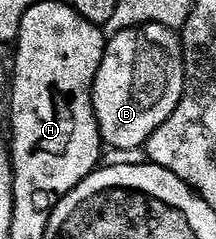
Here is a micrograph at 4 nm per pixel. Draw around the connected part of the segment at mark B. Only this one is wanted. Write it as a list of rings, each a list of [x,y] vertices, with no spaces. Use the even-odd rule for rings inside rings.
[[[154,23],[154,39],[158,43],[164,43],[164,47],[168,47],[168,73],[170,73],[170,65],[172,65],[172,71],[174,75],[170,75],[168,79],[160,79],[160,87],[132,87],[132,63],[134,63],[134,35],[132,33],[127,33],[125,29],[117,32],[107,42],[106,52],[102,58],[102,64],[100,69],[96,73],[94,78],[94,112],[96,113],[96,121],[98,122],[98,132],[102,135],[102,142],[107,148],[115,147],[118,151],[134,151],[137,149],[145,148],[146,143],[152,137],[154,130],[160,125],[164,125],[164,121],[168,116],[174,112],[178,107],[178,102],[182,100],[182,94],[184,93],[185,83],[186,83],[186,73],[185,73],[185,61],[184,52],[182,49],[182,40],[180,38],[179,32],[173,27],[165,27],[159,23]],[[122,51],[126,51],[126,61],[122,63],[126,69],[120,69],[118,61],[122,59]]]

